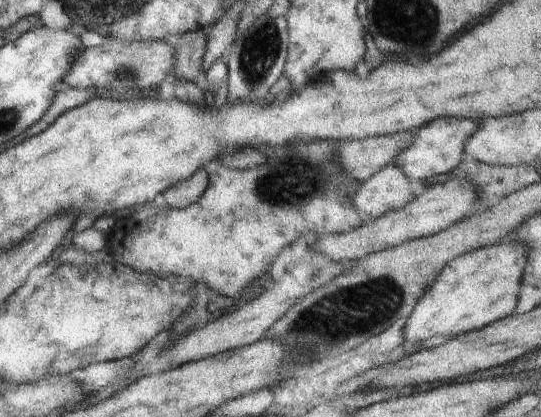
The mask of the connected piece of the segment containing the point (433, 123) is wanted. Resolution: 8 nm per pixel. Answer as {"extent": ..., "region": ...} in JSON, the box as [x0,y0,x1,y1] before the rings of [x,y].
{"extent":[395,118,480,182],"region":[[[435,118],[414,133],[414,142],[395,161],[413,182],[421,182],[433,175],[452,172],[462,162],[468,139],[480,128],[479,120],[469,118]]]}

